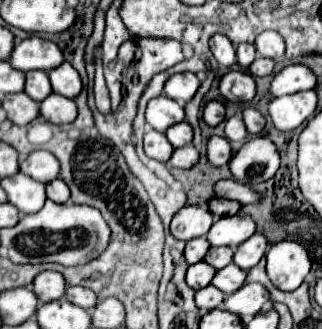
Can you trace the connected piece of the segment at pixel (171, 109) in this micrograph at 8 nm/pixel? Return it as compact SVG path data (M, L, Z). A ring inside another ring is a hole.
M161 94L147 104L145 120L151 128L165 132L169 126L173 126L185 118L184 109L185 106L179 106L179 104L175 104L175 100Z

